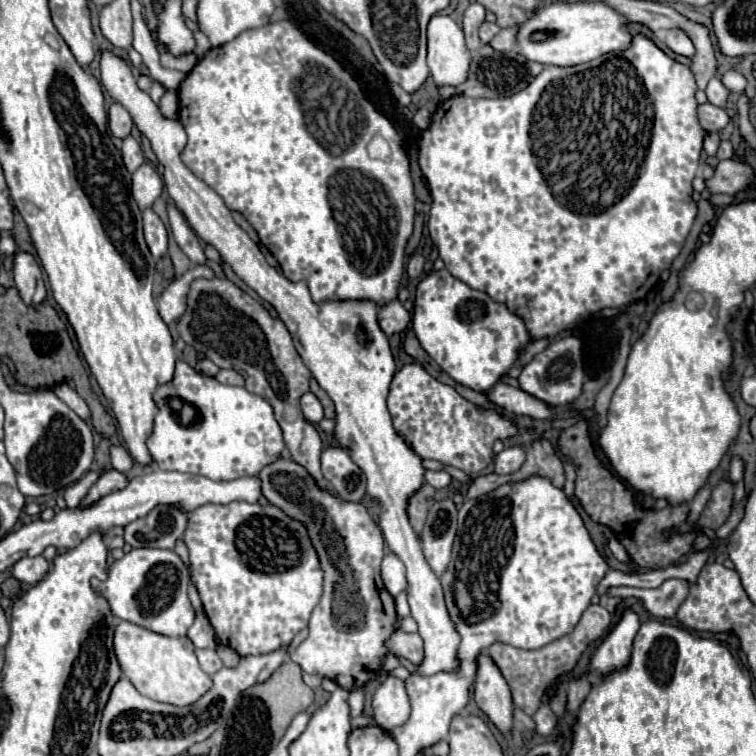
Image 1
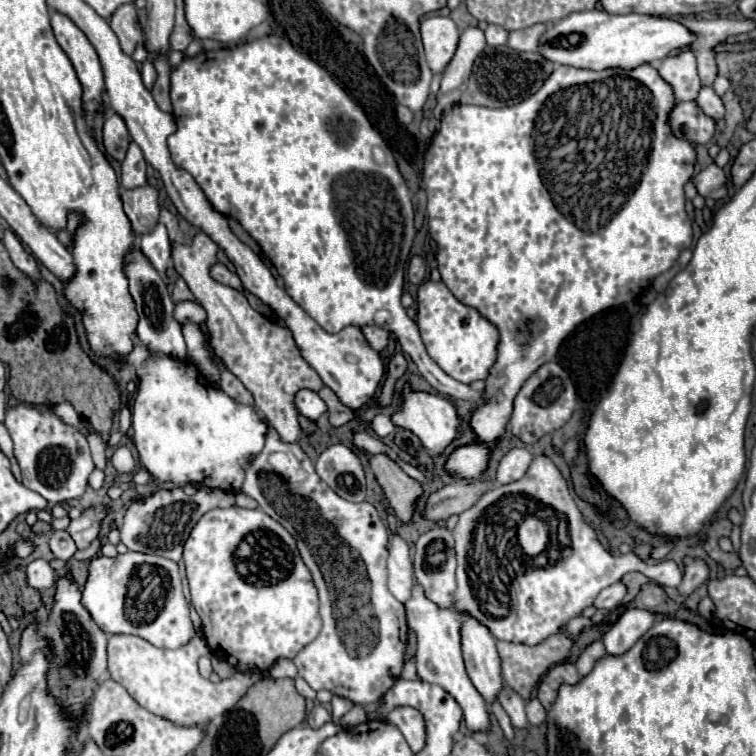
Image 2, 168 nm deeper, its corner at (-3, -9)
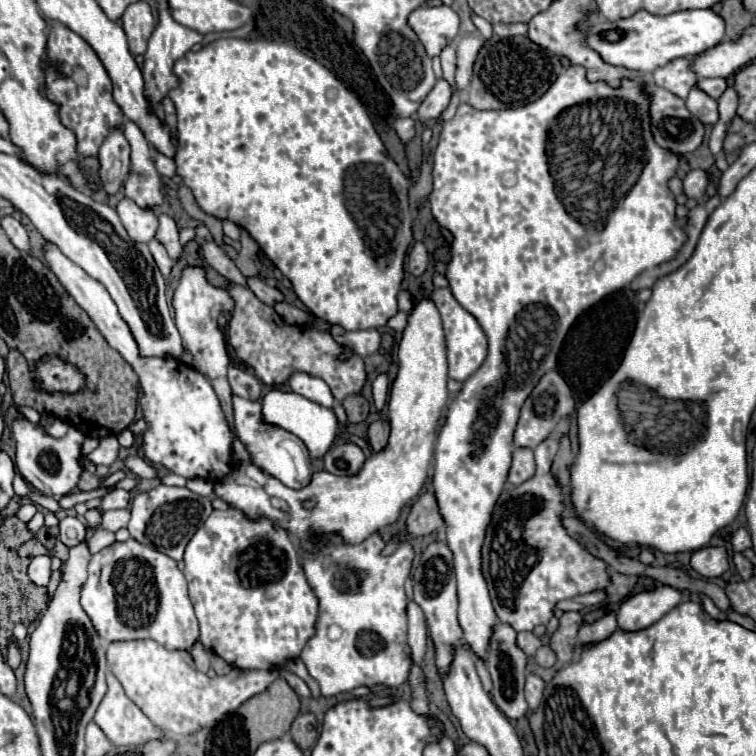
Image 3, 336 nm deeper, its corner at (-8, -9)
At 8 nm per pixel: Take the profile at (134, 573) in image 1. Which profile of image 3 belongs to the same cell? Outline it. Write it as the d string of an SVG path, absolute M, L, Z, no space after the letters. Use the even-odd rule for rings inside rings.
M132 537L122 543L116 541L114 545L92 555L88 563L88 577L80 593L80 605L96 627L96 633L108 643L154 639L166 649L190 649L198 641L198 621L188 597L184 573L178 569L174 559L156 551L154 547L138 543Z

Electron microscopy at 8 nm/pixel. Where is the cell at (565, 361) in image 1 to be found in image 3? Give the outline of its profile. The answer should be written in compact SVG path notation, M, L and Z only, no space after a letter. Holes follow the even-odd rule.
M548 371L540 379L540 383L534 387L534 391L530 393L530 397L526 399L526 403L522 407L520 421L518 421L518 427L514 431L514 445L534 449L538 443L542 443L556 429L556 425L562 417L566 417L574 411L574 407L576 407L576 403L574 403L572 391L566 385L566 381L560 377L558 371Z

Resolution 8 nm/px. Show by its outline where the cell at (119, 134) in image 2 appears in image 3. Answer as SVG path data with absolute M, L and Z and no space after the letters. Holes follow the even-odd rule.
M116 127L106 137L98 153L98 175L106 195L114 195L130 173L130 145L124 137L122 127Z

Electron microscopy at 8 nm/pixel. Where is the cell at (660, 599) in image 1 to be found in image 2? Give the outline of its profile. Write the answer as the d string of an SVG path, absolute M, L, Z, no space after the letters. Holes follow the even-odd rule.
M685 559L685 575L683 575L683 581L677 587L677 591L683 597L689 597L701 583L707 581L707 577L709 577L709 569L707 569L707 565L703 561Z

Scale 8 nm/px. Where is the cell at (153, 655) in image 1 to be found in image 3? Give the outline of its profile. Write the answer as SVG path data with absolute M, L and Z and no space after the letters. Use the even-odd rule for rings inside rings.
M152 639L142 641L118 641L110 643L106 651L108 667L122 683L128 699L132 699L144 715L164 733L188 735L210 721L220 721L226 713L236 711L246 699L262 693L272 681L278 679L278 671L230 671L226 677L210 679L198 671L188 651L168 651Z

